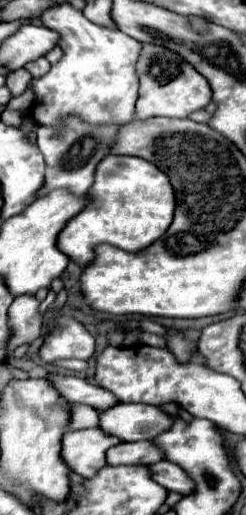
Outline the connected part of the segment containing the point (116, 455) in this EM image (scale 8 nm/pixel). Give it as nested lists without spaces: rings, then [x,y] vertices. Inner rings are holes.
[[[151,441],[119,443],[105,453],[107,465],[151,465],[161,461],[161,451]]]

